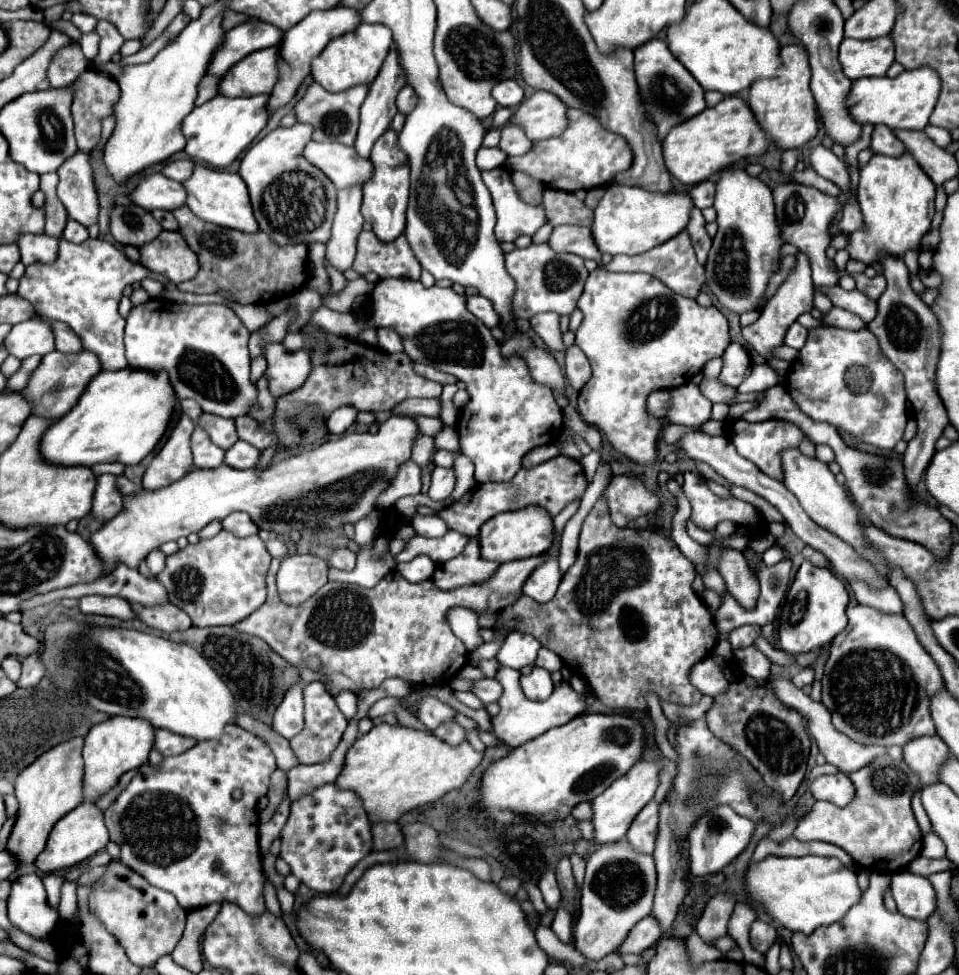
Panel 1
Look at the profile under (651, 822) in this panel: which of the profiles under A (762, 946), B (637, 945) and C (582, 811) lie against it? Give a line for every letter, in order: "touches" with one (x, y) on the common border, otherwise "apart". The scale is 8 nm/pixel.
A: apart
B: apart
C: apart

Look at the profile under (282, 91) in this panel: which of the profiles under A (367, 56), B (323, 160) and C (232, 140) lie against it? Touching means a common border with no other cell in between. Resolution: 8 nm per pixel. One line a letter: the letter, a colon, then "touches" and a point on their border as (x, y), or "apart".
A: touches (327, 45)
B: apart
C: touches (267, 104)

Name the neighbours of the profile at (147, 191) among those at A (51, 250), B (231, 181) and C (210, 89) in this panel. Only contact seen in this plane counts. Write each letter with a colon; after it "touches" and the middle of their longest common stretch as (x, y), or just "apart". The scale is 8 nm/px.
A: apart
B: touches (185, 192)
C: apart

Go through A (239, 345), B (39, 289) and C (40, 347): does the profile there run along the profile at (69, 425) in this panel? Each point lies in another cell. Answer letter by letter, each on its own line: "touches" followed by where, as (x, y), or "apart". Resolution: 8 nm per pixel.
A: touches (158, 372)
B: touches (115, 369)
C: apart

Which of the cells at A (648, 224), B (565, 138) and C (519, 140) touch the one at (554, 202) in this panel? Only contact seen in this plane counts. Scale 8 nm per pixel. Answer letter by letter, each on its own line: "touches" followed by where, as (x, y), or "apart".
A: touches (592, 219)
B: touches (559, 189)
C: apart

